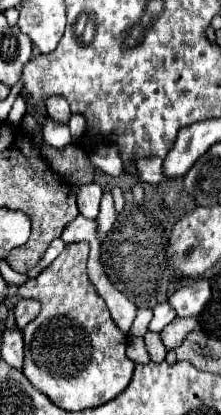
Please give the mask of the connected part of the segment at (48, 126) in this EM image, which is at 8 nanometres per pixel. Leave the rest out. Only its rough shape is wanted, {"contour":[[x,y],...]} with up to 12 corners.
{"contour":[[49,115],[41,133],[51,147],[63,149],[71,143],[69,127]]}

